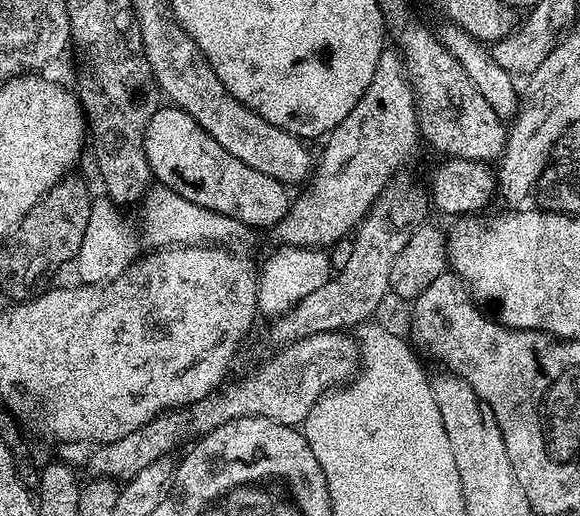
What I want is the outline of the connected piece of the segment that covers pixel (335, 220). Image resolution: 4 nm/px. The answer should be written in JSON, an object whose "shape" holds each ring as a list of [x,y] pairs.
{"shape":[[[384,47],[381,58],[377,58],[377,70],[373,70],[373,82],[369,82],[357,106],[345,114],[345,122],[338,124],[326,137],[327,145],[323,153],[317,156],[317,167],[310,181],[311,189],[296,200],[294,197],[285,218],[281,218],[277,225],[277,233],[283,239],[280,241],[292,248],[323,250],[338,240],[350,237],[358,229],[363,217],[375,207],[379,195],[392,183],[391,175],[402,166],[407,155],[414,150],[415,143],[420,143],[420,140],[415,94],[407,79],[403,57],[394,47]]]}

